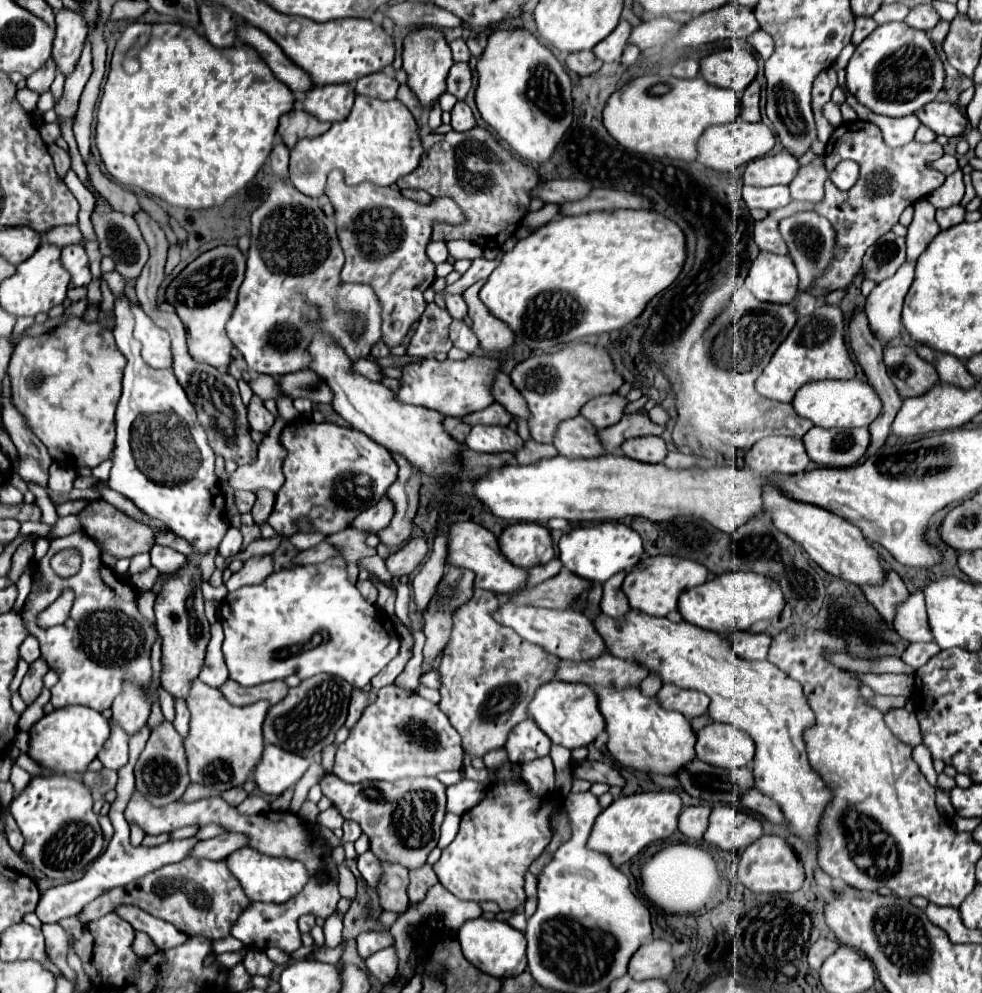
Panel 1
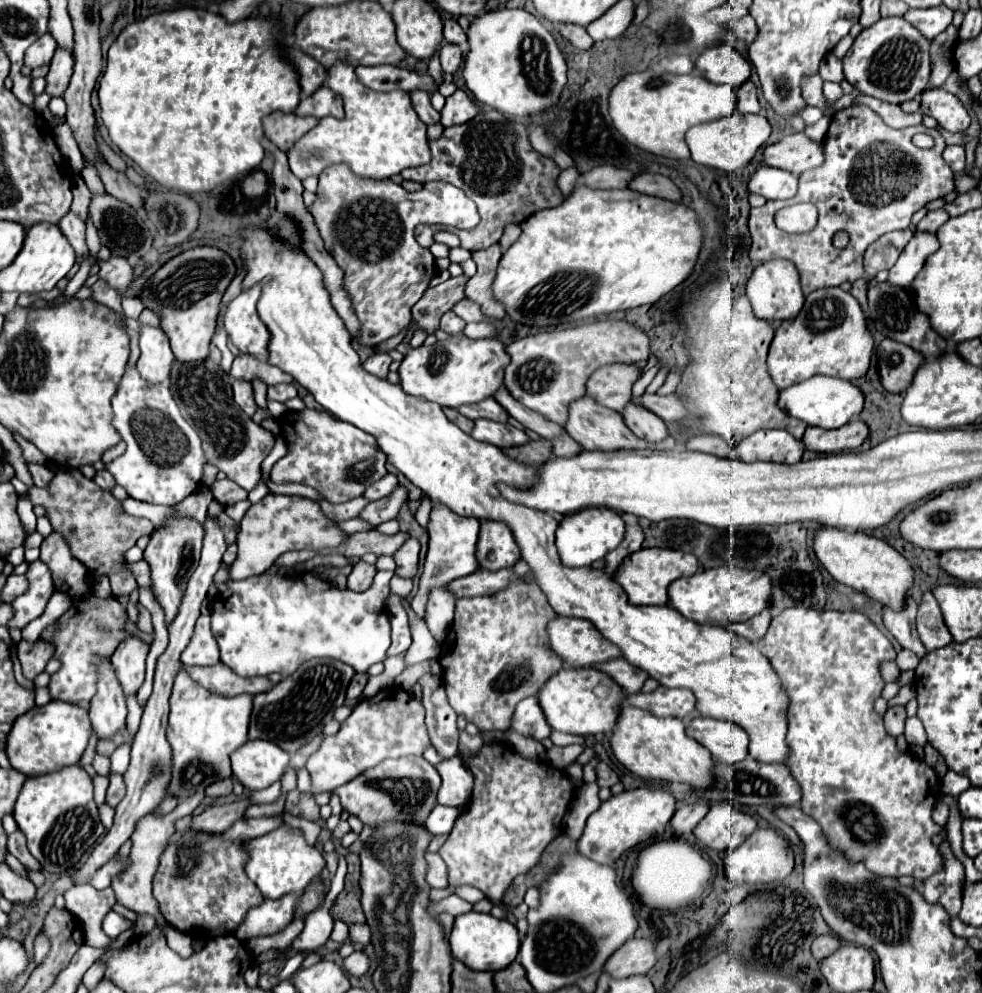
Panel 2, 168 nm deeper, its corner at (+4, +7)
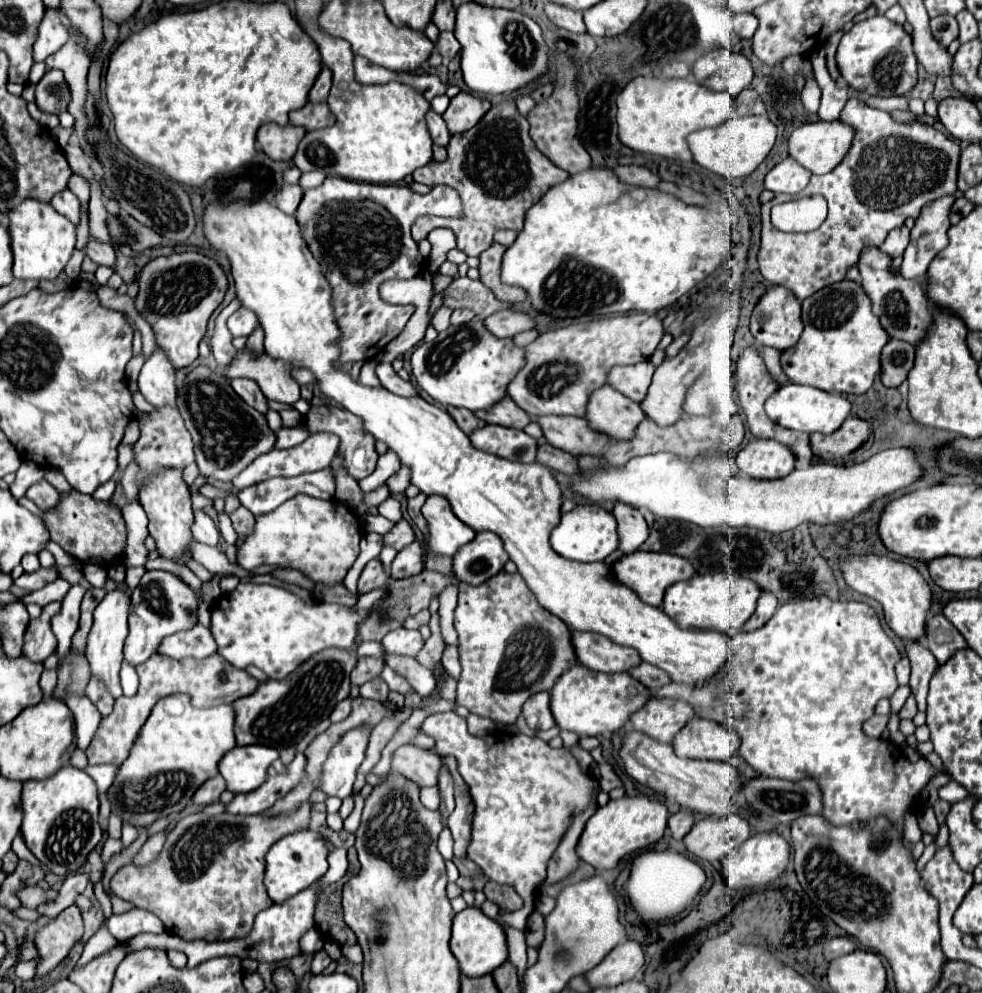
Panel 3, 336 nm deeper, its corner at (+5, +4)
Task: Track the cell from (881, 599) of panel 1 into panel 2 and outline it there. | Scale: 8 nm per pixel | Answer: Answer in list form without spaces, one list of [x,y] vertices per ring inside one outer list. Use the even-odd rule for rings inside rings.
[[[912,595],[904,599],[904,611],[892,611],[890,607],[882,607],[882,621],[904,649],[914,651],[918,657],[926,655],[926,649],[916,633],[916,603]]]

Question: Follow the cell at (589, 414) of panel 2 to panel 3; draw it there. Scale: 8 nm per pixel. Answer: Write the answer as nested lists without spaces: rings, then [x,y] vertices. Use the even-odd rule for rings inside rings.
[[[603,386],[591,394],[585,418],[593,430],[609,434],[615,440],[629,440],[643,418],[643,410],[639,410],[639,402],[631,402],[619,390]]]

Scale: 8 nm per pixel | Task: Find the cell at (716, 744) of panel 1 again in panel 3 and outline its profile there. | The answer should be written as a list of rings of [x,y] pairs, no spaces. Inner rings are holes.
[[[691,718],[691,722],[687,722],[671,742],[679,758],[725,762],[737,754],[739,744],[741,740],[735,732],[703,718]]]

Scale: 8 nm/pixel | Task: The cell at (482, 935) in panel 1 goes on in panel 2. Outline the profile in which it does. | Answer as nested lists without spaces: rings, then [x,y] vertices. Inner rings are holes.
[[[470,911],[470,913],[458,915],[454,919],[454,929],[450,935],[450,947],[452,947],[452,955],[458,961],[462,961],[464,965],[468,965],[470,969],[500,971],[516,959],[518,947],[520,947],[520,937],[518,937],[518,929],[510,921],[496,919],[496,917],[486,915],[486,913]]]

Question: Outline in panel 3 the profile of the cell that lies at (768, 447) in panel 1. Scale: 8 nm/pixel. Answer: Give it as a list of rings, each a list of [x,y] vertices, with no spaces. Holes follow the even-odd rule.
[[[751,440],[737,454],[739,470],[749,478],[775,480],[795,468],[795,456],[787,446],[775,440]]]

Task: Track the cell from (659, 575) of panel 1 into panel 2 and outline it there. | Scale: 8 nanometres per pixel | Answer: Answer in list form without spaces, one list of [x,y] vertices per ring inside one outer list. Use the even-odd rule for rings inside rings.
[[[640,549],[628,555],[618,567],[614,579],[622,585],[632,605],[666,605],[668,603],[668,585],[680,577],[690,577],[698,571],[698,559],[692,553],[676,549]]]

